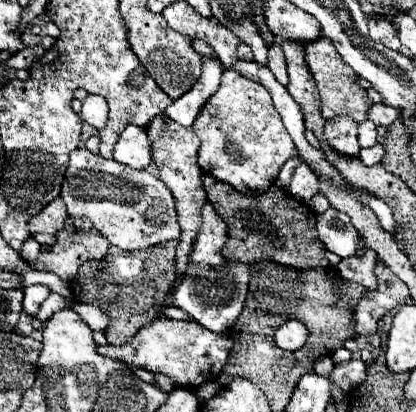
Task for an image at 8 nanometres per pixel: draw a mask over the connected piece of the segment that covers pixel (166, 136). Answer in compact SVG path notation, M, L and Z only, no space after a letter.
M164 112L152 118L152 122L146 126L146 134L148 134L150 144L152 144L152 160L154 160L156 168L160 170L160 180L174 194L178 220L182 226L182 238L180 238L180 244L176 248L176 262L178 262L178 274L182 274L182 270L186 270L186 266L188 266L190 246L192 246L194 234L198 232L198 226L200 226L198 210L202 208L202 202L206 202L206 192L202 186L202 170L200 170L198 158L196 158L196 152L200 148L200 140L192 128L180 126L178 122L170 120Z

